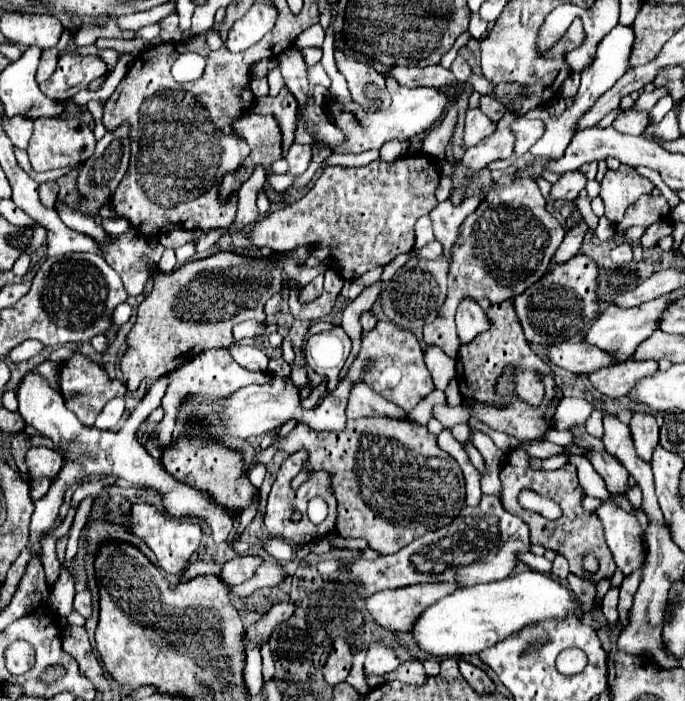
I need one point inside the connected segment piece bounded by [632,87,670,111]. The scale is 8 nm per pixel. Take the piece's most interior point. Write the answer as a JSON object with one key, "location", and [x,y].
{"location":[645,102]}

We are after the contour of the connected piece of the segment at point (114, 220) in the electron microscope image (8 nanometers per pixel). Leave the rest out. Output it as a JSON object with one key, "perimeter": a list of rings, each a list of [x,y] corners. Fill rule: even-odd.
{"perimeter":[[[108,217],[108,219],[102,219],[102,227],[112,233],[112,235],[122,235],[126,231],[130,231],[130,225],[128,221],[124,221],[122,217]]]}

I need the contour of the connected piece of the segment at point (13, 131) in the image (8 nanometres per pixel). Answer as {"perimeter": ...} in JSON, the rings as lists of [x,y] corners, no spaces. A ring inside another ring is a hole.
{"perimeter":[[[4,121],[4,129],[10,137],[10,141],[26,151],[28,149],[28,143],[30,143],[30,137],[32,137],[32,121],[12,121],[12,125],[8,125],[8,121]]]}

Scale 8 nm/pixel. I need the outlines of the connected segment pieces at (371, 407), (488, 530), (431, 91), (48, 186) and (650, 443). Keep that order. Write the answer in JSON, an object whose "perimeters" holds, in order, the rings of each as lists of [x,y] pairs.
{"perimeters":[[[[356,385],[352,389],[348,407],[346,407],[348,419],[360,419],[360,417],[392,417],[392,419],[404,419],[406,413],[396,407],[392,401],[386,401],[384,397],[376,395],[368,385]]],[[[482,495],[482,501],[478,507],[464,507],[460,511],[460,517],[452,521],[452,525],[446,525],[444,529],[436,529],[426,533],[424,537],[418,537],[412,541],[412,545],[400,549],[394,555],[382,555],[376,561],[352,561],[348,567],[354,575],[354,583],[362,583],[362,595],[368,597],[378,591],[386,589],[400,589],[408,587],[414,583],[440,583],[440,581],[460,581],[462,587],[468,585],[478,585],[478,583],[490,583],[490,581],[500,581],[508,577],[514,567],[518,565],[518,555],[528,553],[532,547],[530,543],[530,529],[528,525],[510,513],[504,511],[500,499],[496,495]]],[[[386,77],[388,81],[388,91],[392,95],[392,105],[384,111],[376,111],[376,113],[368,113],[364,109],[360,109],[360,105],[356,103],[348,103],[342,105],[338,109],[334,109],[334,123],[344,131],[346,135],[346,143],[338,149],[334,149],[336,153],[364,153],[368,149],[380,149],[386,141],[410,141],[426,131],[430,131],[434,127],[434,123],[444,115],[446,107],[450,105],[450,95],[442,89],[434,89],[434,87],[416,87],[416,89],[408,89],[404,85],[398,85],[396,81],[392,81],[390,77]]],[[[54,181],[40,185],[40,201],[42,201],[48,209],[54,209],[56,197],[58,197],[58,185],[56,185]]],[[[634,411],[632,419],[630,419],[630,431],[632,431],[634,445],[636,445],[636,453],[640,453],[640,457],[644,457],[644,461],[650,461],[652,449],[658,445],[656,417],[650,413]]]]}

